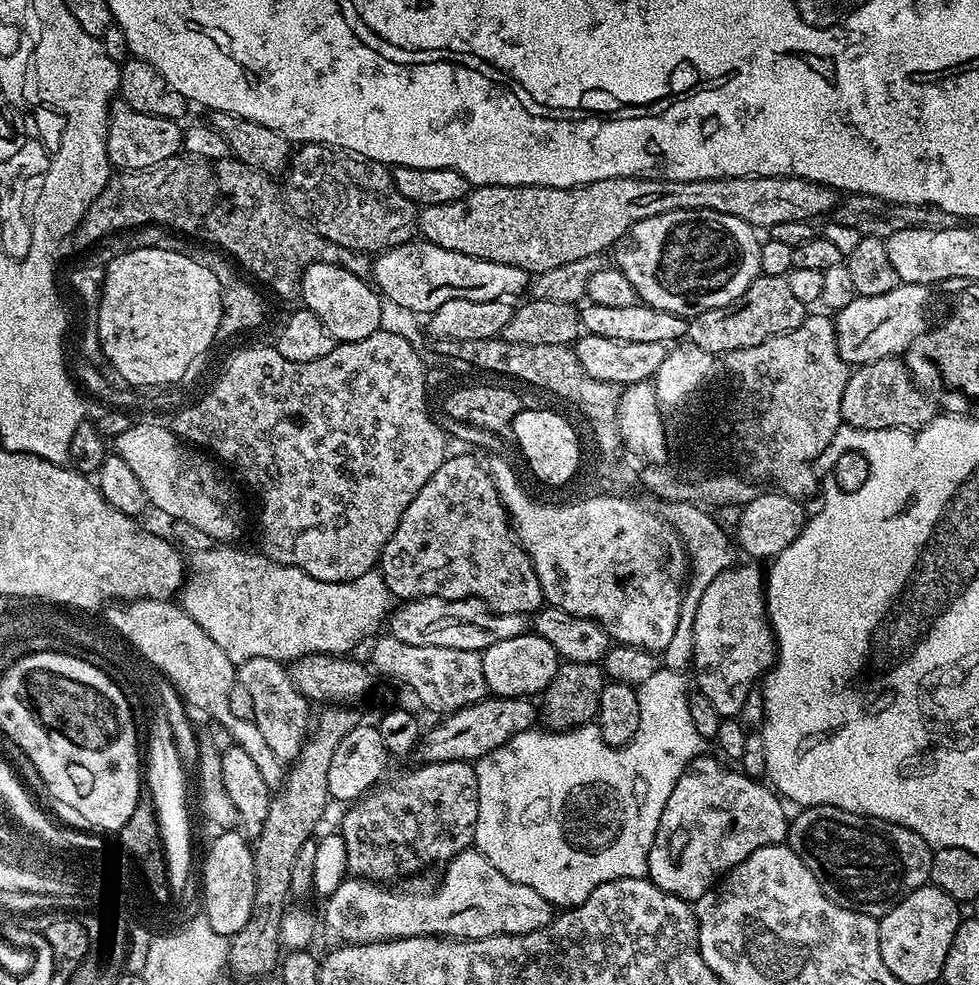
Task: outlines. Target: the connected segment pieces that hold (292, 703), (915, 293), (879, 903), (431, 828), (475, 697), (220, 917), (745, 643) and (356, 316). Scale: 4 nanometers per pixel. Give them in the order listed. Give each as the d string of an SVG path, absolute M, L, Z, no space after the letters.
M251 658L238 665L238 683L250 690L250 702L254 702L252 719L258 730L262 730L262 738L266 738L270 750L274 750L279 760L297 761L310 736L310 701L296 690L289 669L270 658Z
M901 282L886 294L856 295L850 306L842 306L834 316L838 354L849 366L859 366L903 353L925 331L924 307L928 304L928 292L923 284Z
M809 804L801 807L797 816L791 817L788 825L786 843L789 848L802 858L802 862L814 874L814 878L830 898L838 906L861 912L867 916L881 917L886 909L895 904L902 894L915 888L923 888L932 879L933 847L927 844L914 830L901 824L895 824L882 818L854 814L850 810L842 810L838 806L825 804Z
M463 760L421 763L419 767L397 784L381 787L375 794L349 807L352 809L344 816L342 835L348 872L353 877L404 882L407 876L431 864L447 865L459 852L467 852L473 847L478 822L475 767Z
M383 634L372 644L371 667L384 676L393 676L412 687L412 692L436 714L457 712L485 699L488 687L482 674L482 655L470 650L450 650L446 646L412 646L390 634Z
M229 830L227 832L221 832L215 837L216 841L208 848L208 853L204 856L204 888L202 887L202 913L204 914L208 924L213 928L219 936L225 938L231 938L236 935L236 933L243 930L243 928L248 924L249 918L252 916L252 909L256 907L256 862L254 859L253 849L250 844L247 844L242 837L239 836L239 831Z
M737 563L714 578L698 605L693 626L691 671L696 672L695 687L703 696L710 698L710 706L714 706L714 710L718 710L722 718L741 715L744 704L753 695L752 687L755 686L756 679L758 684L762 674L767 673L778 659L778 645L768 619L765 577L752 565L755 563L744 563L748 564Z
M314 264L305 269L298 285L299 295L304 296L303 307L322 318L322 326L330 330L337 342L358 342L381 331L380 319L384 316L380 309L382 300L367 279L355 276L337 264Z

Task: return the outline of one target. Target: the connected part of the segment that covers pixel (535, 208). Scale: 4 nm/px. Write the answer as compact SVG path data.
M641 176L630 178L606 178L598 182L580 184L576 188L543 188L537 184L485 184L476 186L469 191L466 198L458 202L442 202L442 206L423 206L419 209L420 223L418 232L429 244L437 244L446 250L454 250L458 254L466 254L474 258L482 258L490 262L502 262L506 266L518 266L530 274L539 274L546 270L554 270L554 266L566 266L566 262L578 262L578 258L590 258L600 256L604 251L611 249L624 237L634 225L642 222L642 218L650 218L654 214L666 214L670 210L714 210L718 214L730 214L734 218L742 218L742 222L752 225L757 230L771 230L778 226L778 222L798 222L806 220L816 222L819 216L824 216L828 211L835 209L838 204L836 189L828 184L819 184L813 180L803 180L797 176L727 176L726 178L702 178L694 182L678 182L677 180L643 180Z

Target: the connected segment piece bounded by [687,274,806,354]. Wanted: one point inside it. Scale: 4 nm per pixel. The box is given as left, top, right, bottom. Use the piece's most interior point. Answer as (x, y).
(769, 308)

